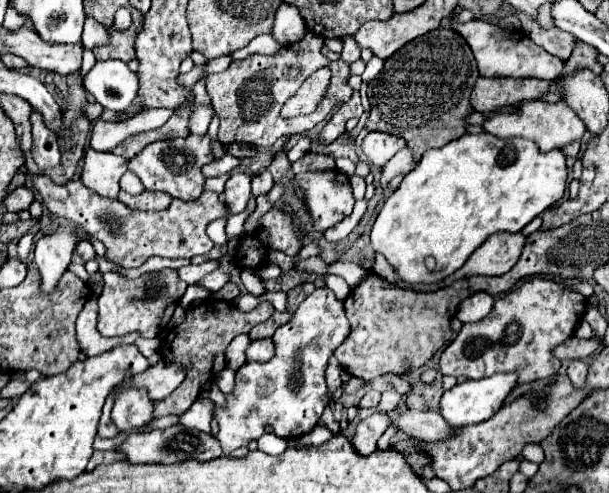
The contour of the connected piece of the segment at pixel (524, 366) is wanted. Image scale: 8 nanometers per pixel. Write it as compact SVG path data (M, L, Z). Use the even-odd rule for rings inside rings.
M540 278L528 280L504 298L498 298L486 318L462 326L456 340L440 356L440 370L446 376L466 376L472 380L496 372L518 372L520 384L554 376L560 360L552 358L552 348L572 336L584 310L584 296L570 292L568 286Z

